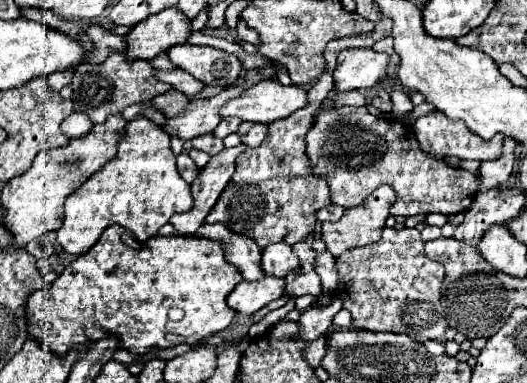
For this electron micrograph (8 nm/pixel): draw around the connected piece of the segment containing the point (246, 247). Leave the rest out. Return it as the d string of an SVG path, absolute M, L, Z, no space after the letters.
M222 223L202 225L196 231L196 237L206 237L206 239L220 241L224 245L226 261L232 263L234 267L238 267L240 275L246 281L258 281L258 279L264 277L262 249L252 239L246 239L244 235L228 231Z

